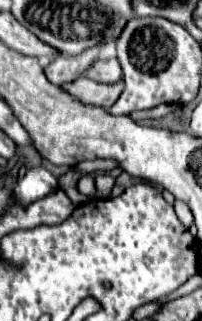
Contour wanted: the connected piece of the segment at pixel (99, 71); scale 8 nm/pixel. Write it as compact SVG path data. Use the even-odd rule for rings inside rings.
M116 58L110 60L96 60L86 70L86 76L94 82L118 82L122 78L122 68Z

